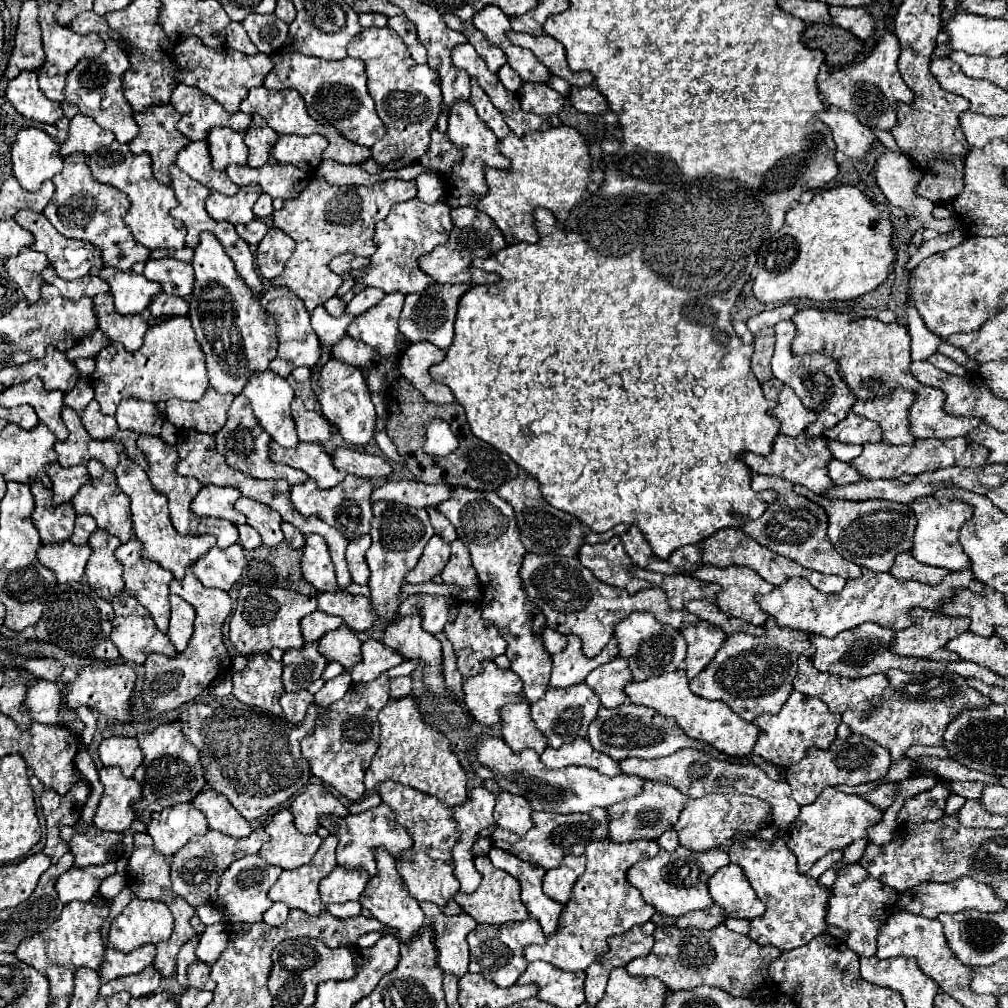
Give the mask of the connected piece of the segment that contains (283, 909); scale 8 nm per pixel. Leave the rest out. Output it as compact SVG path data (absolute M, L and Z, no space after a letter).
M273 903L273 907L263 915L263 921L271 927L279 927L287 919L289 907L285 903Z

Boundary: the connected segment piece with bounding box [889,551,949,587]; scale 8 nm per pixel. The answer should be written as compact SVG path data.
M909 551L899 553L895 557L895 563L893 563L889 573L897 579L913 579L913 581L919 581L919 583L925 583L925 585L931 585L931 587L935 587L935 583L941 583L941 579L945 575L949 575L947 569L929 567L929 565L915 561Z

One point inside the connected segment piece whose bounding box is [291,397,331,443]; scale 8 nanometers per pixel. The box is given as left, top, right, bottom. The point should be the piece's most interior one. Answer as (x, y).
(310, 427)

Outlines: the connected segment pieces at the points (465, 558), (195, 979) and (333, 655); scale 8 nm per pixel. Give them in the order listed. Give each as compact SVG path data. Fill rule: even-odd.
M455 541L451 543L451 561L445 565L443 573L443 583L453 583L453 585L461 585L463 593L461 599L465 601L475 601L479 599L479 579L471 567L471 559L469 559L469 551L465 547L463 541Z
M199 959L187 967L187 979L189 979L191 987L209 989L209 991L215 989L215 983L209 977L209 965L203 963L203 961L199 961Z
M341 625L319 639L319 653L323 653L327 661L337 661L345 669L351 669L361 659L361 645L361 639L351 629Z

